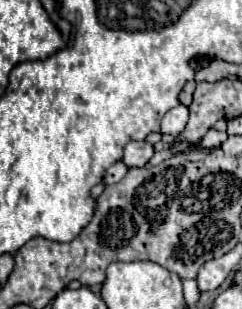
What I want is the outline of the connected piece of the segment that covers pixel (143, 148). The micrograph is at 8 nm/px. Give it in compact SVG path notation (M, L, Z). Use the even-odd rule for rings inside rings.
M130 141L124 149L124 163L128 167L144 167L154 155L154 145L148 141Z

